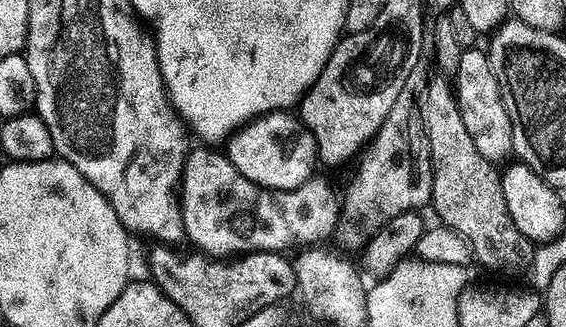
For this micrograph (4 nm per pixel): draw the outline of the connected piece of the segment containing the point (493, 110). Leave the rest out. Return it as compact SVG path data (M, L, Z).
M483 47L463 49L461 61L458 62L458 68L454 73L454 91L462 114L462 122L466 122L466 131L470 133L470 138L474 138L478 154L493 162L501 162L500 160L504 159L507 161L513 155L510 114L506 114L498 78L494 78L494 70Z

